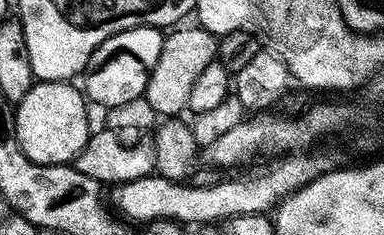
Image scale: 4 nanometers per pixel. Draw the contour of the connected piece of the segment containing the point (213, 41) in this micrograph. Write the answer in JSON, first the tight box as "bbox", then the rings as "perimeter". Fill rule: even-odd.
{"bbox":[144,26,217,118],"perimeter":[[[182,26],[173,29],[165,35],[162,52],[159,54],[158,62],[152,69],[150,80],[147,82],[147,88],[144,93],[147,103],[162,118],[175,117],[180,114],[180,111],[184,112],[187,109],[190,91],[194,88],[194,81],[197,80],[199,73],[216,59],[217,35],[210,33],[201,26],[193,26],[194,28],[186,27]]]}

